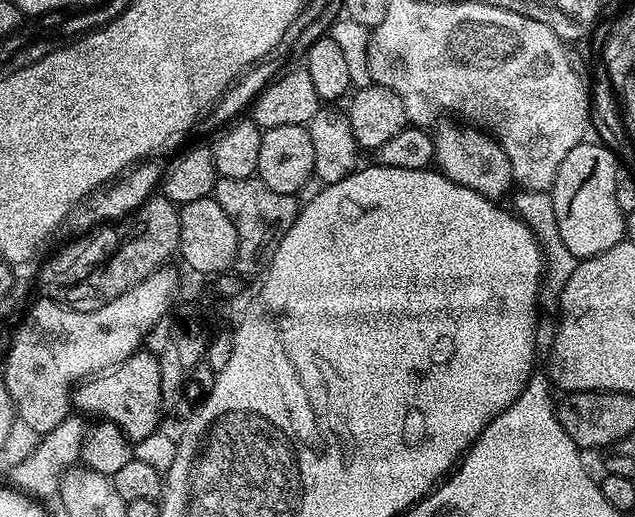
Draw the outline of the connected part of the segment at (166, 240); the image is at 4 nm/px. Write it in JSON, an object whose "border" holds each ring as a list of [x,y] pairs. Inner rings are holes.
{"border":[[[151,195],[145,199],[138,209],[138,216],[144,224],[144,230],[136,233],[128,242],[126,240],[119,246],[112,257],[104,261],[102,267],[93,269],[88,277],[84,277],[75,285],[69,285],[62,293],[62,303],[70,311],[98,311],[98,307],[106,307],[118,295],[130,291],[142,279],[165,266],[171,257],[177,256],[180,248],[180,210],[169,197]]]}

